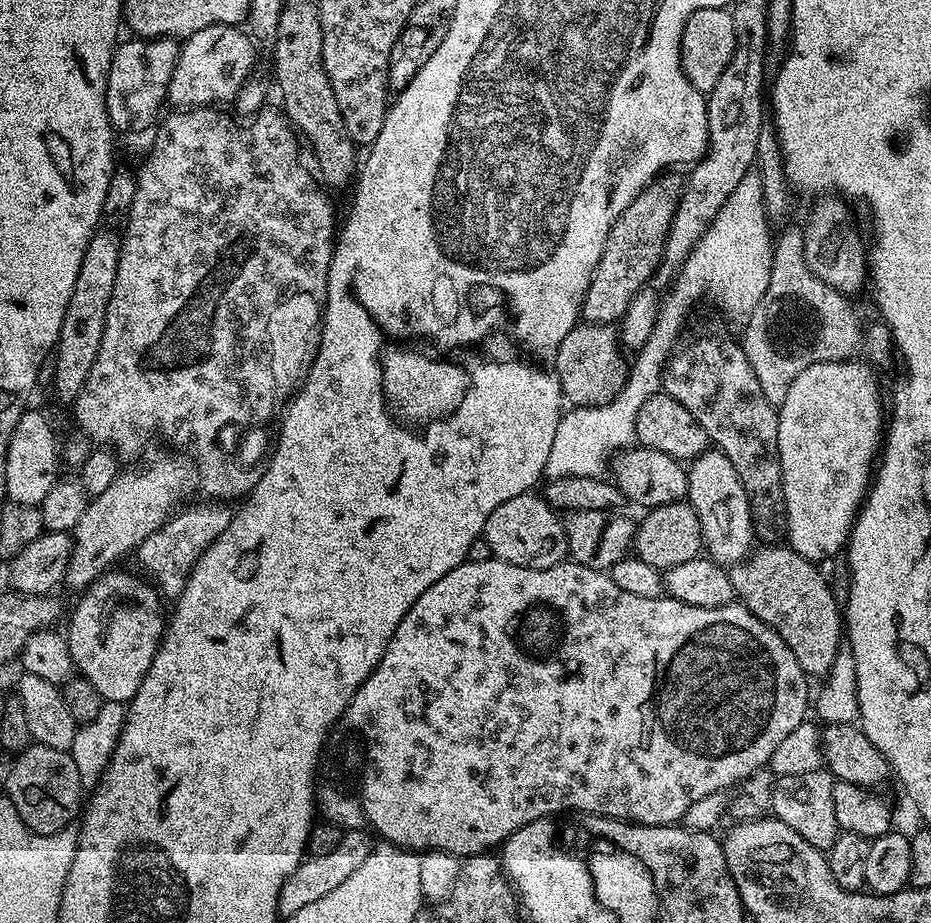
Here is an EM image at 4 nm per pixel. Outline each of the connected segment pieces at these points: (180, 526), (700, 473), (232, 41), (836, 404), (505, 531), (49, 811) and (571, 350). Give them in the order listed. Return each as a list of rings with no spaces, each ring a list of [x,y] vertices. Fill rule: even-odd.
[[[203,503],[169,516],[168,521],[154,534],[150,534],[150,538],[146,538],[146,542],[142,542],[134,553],[135,559],[140,559],[141,566],[145,568],[143,571],[150,577],[161,597],[175,598],[182,594],[198,558],[223,534],[226,526],[230,526],[234,512],[227,503]]]
[[[712,446],[707,452],[691,461],[686,471],[688,474],[686,500],[692,505],[694,514],[698,514],[707,555],[717,564],[725,566],[747,560],[754,548],[754,543],[752,544],[754,525],[748,495],[742,486],[742,478],[738,478],[738,470],[734,470],[734,462],[730,462],[730,458],[726,458],[726,454],[719,448]]]
[[[215,24],[198,30],[180,44],[180,57],[168,87],[169,105],[177,109],[216,106],[219,100],[235,101],[244,83],[256,68],[257,41],[243,27],[235,24]]]
[[[860,358],[838,361],[817,362],[806,367],[798,378],[790,385],[785,401],[778,408],[778,454],[782,462],[782,494],[784,495],[784,523],[788,532],[787,547],[793,548],[802,558],[813,562],[828,560],[831,556],[841,555],[847,545],[848,536],[852,533],[852,526],[856,523],[856,516],[868,495],[870,481],[874,475],[874,461],[878,456],[878,449],[882,444],[882,429],[886,424],[886,408],[880,405],[880,384],[876,381],[873,365]]]
[[[525,494],[502,502],[490,518],[486,518],[483,540],[487,542],[493,557],[523,568],[549,568],[565,563],[568,556],[568,539],[564,533],[564,520],[543,495]]]
[[[33,742],[29,744],[25,752],[19,753],[13,760],[16,761],[13,762],[12,769],[8,772],[8,781],[5,782],[3,791],[10,798],[14,810],[18,810],[22,822],[27,828],[43,836],[55,836],[65,831],[69,827],[68,823],[72,819],[75,821],[82,812],[82,800],[80,804],[80,775],[82,775],[82,769],[77,757],[71,751],[54,750],[45,744]]]
[[[584,322],[572,328],[570,334],[562,338],[562,346],[558,346],[556,355],[556,373],[563,399],[569,405],[586,407],[610,402],[624,384],[626,375],[626,360],[624,364],[620,352],[622,340],[613,325]]]

